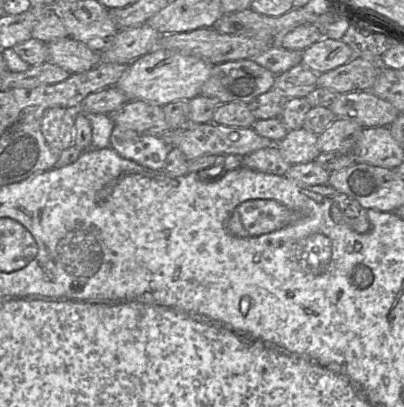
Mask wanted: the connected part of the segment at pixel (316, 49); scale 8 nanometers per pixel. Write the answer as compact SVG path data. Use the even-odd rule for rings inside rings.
M323 37L303 50L301 64L320 74L346 64L353 57L354 52L340 38Z

